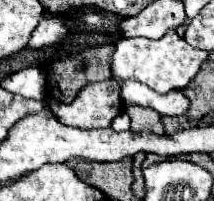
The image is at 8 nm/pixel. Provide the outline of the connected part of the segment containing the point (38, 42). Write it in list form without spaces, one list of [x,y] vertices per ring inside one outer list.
[[[44,16],[38,24],[38,28],[34,30],[32,38],[30,38],[30,44],[28,48],[44,48],[44,46],[52,46],[60,40],[64,40],[68,34],[68,26],[66,26],[66,20],[62,16]]]

